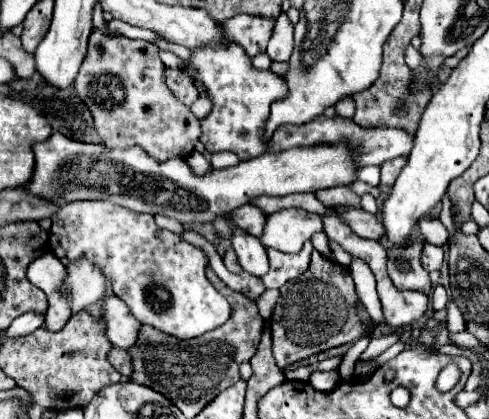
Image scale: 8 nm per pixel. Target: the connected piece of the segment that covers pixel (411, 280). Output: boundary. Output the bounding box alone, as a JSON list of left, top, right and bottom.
[388,242,432,294]

